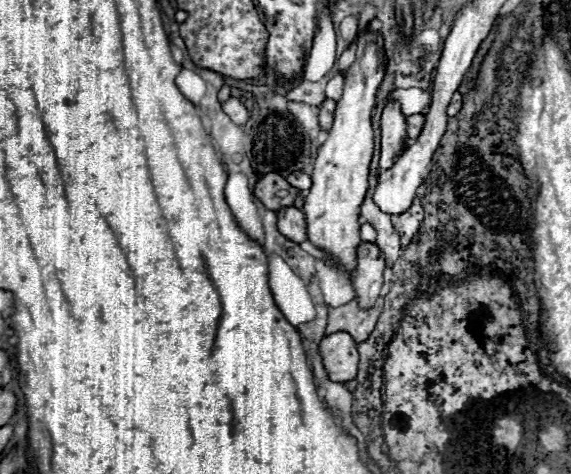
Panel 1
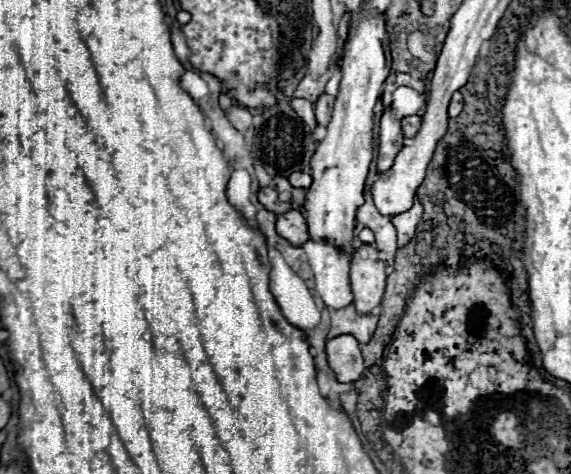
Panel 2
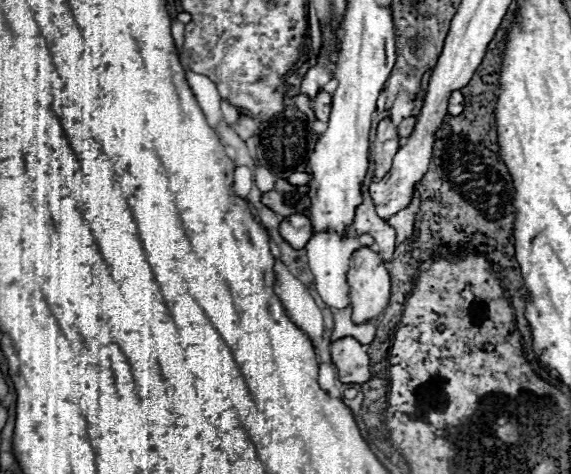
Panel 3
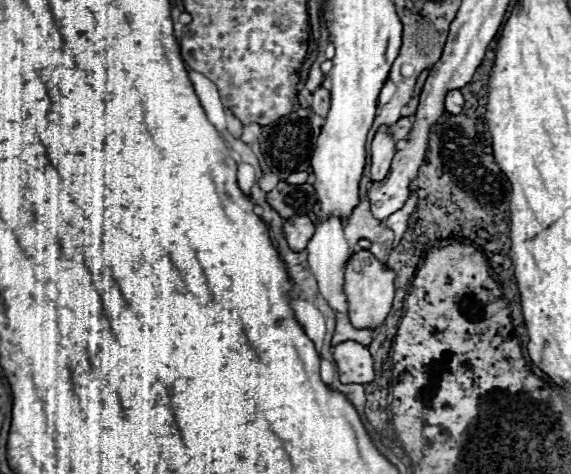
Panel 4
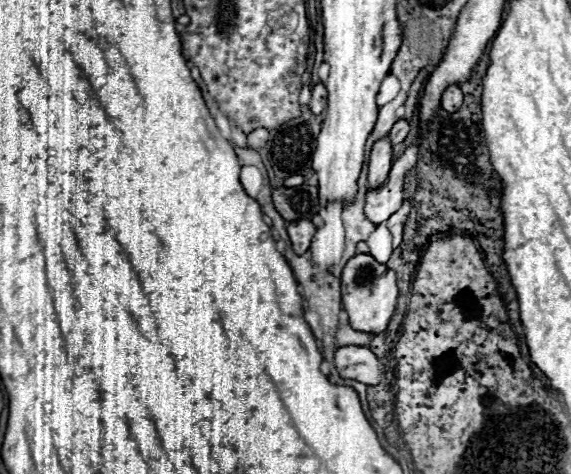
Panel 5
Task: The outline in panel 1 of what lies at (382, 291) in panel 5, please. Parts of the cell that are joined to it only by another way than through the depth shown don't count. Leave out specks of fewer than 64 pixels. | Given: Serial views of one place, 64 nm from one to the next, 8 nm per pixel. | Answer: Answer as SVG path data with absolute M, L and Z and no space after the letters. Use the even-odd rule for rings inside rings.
M362 242L356 252L356 268L352 272L352 286L356 292L356 300L362 310L368 310L376 304L380 290L382 290L382 274L386 268L386 262L382 258L382 252L372 242Z

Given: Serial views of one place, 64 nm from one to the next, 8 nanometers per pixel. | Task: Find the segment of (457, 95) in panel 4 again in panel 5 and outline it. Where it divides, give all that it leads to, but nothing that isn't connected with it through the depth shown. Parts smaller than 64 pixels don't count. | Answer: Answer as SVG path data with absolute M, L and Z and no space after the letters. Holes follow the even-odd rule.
M448 86L448 88L442 92L440 106L442 106L446 112L456 112L456 110L462 106L462 90L460 90L458 86Z

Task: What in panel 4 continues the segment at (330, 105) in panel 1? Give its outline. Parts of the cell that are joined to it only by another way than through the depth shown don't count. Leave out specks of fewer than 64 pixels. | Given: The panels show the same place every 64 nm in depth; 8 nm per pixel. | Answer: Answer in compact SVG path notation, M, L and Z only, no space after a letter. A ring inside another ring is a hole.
M318 86L312 96L314 96L314 100L312 100L312 106L310 106L310 108L312 108L318 116L326 116L326 114L328 114L328 108L330 108L330 92L328 92L326 88Z

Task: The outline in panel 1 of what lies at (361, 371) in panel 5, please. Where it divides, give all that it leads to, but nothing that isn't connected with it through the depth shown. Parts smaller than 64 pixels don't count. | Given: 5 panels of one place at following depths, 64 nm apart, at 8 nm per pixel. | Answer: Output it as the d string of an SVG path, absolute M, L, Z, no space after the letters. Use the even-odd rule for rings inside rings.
M330 334L320 342L324 368L334 382L350 382L358 374L358 350L350 334Z

